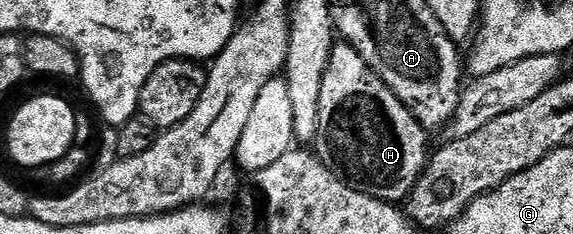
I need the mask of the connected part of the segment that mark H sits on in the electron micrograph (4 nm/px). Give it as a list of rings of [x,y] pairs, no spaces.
[[[337,42],[331,47],[329,54],[329,66],[325,66],[325,78],[321,78],[321,106],[319,107],[319,134],[315,137],[313,144],[317,149],[317,155],[332,172],[337,173],[341,179],[346,180],[352,188],[359,192],[369,194],[378,200],[385,200],[388,204],[398,205],[400,202],[406,201],[417,186],[419,179],[422,178],[423,172],[427,169],[429,159],[429,148],[427,152],[427,136],[428,129],[423,128],[417,122],[415,115],[410,112],[401,102],[401,98],[397,98],[397,94],[393,94],[393,90],[389,90],[389,86],[378,76],[365,62],[365,58],[361,58],[361,54],[357,54],[357,50],[353,45],[346,42]]]

